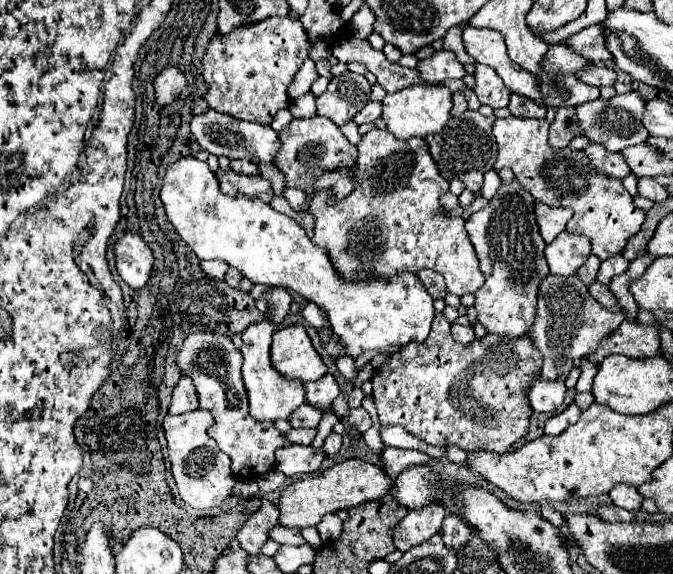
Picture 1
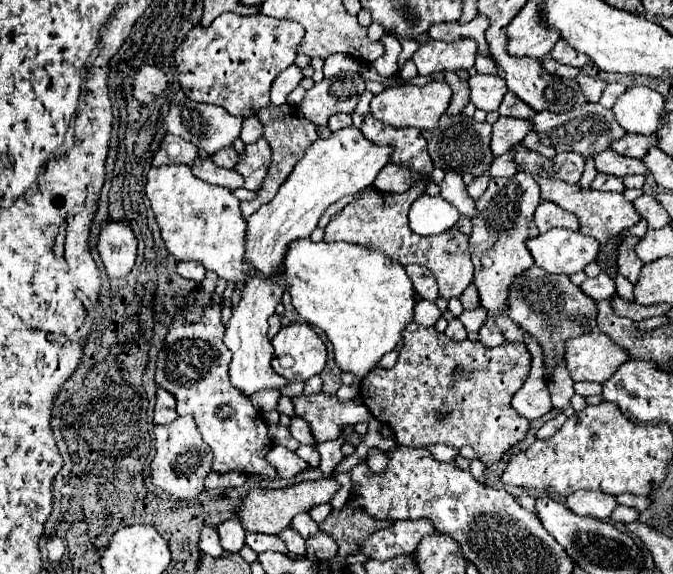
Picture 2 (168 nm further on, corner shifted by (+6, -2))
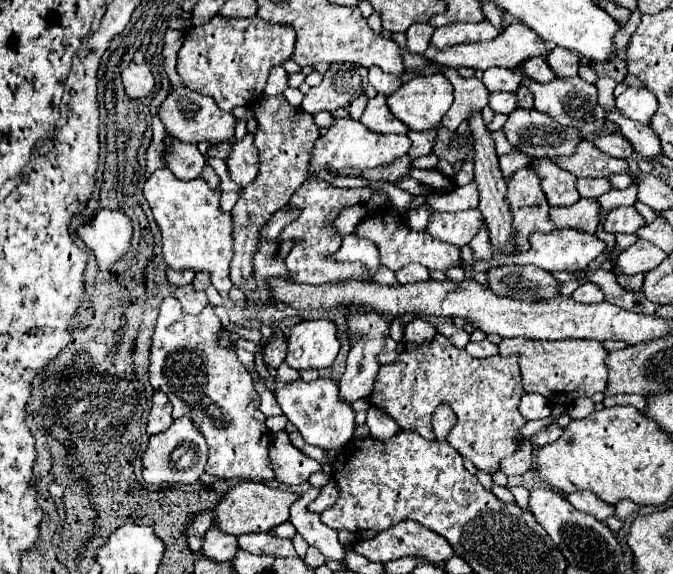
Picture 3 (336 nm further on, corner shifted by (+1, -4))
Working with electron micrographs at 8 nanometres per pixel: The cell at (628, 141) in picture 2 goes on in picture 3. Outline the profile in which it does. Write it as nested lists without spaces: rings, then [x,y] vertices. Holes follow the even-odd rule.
[[[614,133],[614,135],[606,135],[606,137],[596,137],[594,139],[594,145],[612,155],[612,157],[618,157],[618,159],[628,159],[632,155],[632,145],[620,135],[620,133]]]

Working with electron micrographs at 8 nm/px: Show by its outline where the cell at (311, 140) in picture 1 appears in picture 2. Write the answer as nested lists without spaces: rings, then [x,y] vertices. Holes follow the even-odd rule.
[[[261,137],[259,141],[245,145],[245,157],[239,159],[235,171],[245,177],[245,189],[259,191],[259,185],[267,177],[267,169],[271,165],[271,147],[267,139]]]

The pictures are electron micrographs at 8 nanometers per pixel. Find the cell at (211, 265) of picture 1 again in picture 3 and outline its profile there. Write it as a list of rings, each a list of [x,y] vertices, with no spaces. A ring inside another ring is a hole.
[[[166,269],[166,279],[176,285],[176,287],[182,287],[182,285],[190,285],[192,279],[194,279],[194,271],[188,271],[188,269],[180,269],[180,271],[174,271],[174,269]]]

